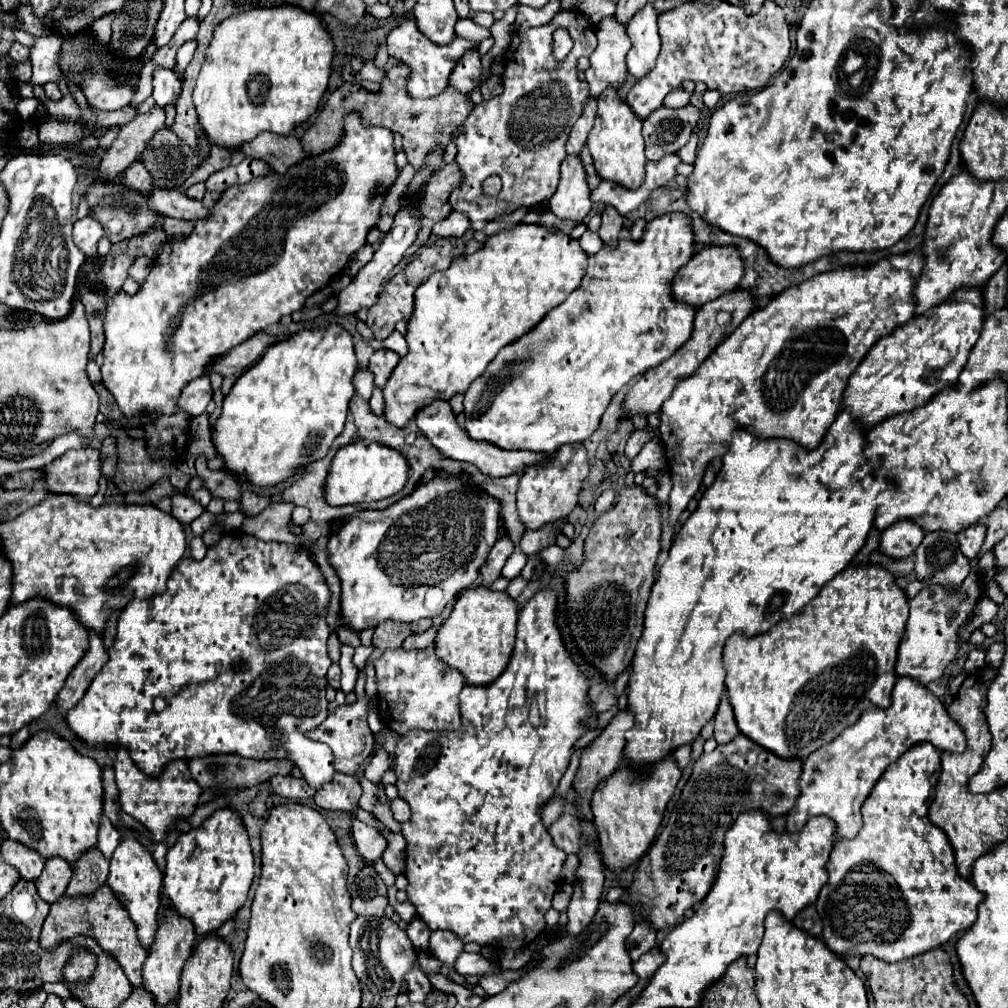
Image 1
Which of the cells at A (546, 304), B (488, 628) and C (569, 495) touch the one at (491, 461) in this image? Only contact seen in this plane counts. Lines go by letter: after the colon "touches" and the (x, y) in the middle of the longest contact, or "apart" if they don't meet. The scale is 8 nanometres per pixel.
A: touches (418, 410)
B: apart
C: touches (535, 464)

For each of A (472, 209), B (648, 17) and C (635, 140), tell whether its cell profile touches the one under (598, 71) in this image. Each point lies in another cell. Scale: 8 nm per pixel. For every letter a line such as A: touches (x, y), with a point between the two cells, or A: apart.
A: touches (596, 41)
B: touches (629, 48)
C: touches (606, 88)

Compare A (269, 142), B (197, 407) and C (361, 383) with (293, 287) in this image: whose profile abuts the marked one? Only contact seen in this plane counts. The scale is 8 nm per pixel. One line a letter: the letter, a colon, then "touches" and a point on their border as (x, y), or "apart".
A: touches (288, 168)
B: touches (179, 395)
C: apart

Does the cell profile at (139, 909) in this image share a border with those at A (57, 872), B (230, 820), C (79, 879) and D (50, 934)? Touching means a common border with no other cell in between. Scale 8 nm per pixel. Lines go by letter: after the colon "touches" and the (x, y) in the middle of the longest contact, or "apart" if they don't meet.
A: apart
B: touches (162, 882)
C: touches (108, 871)
D: touches (129, 915)

